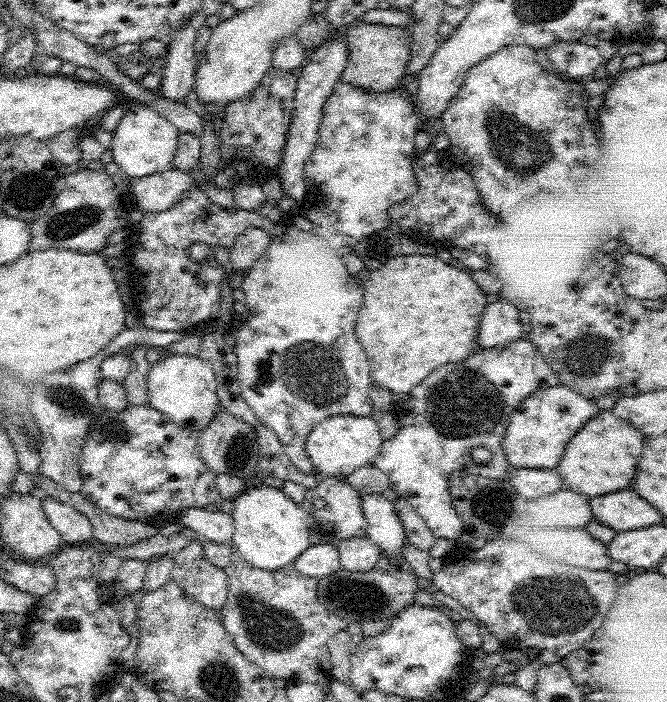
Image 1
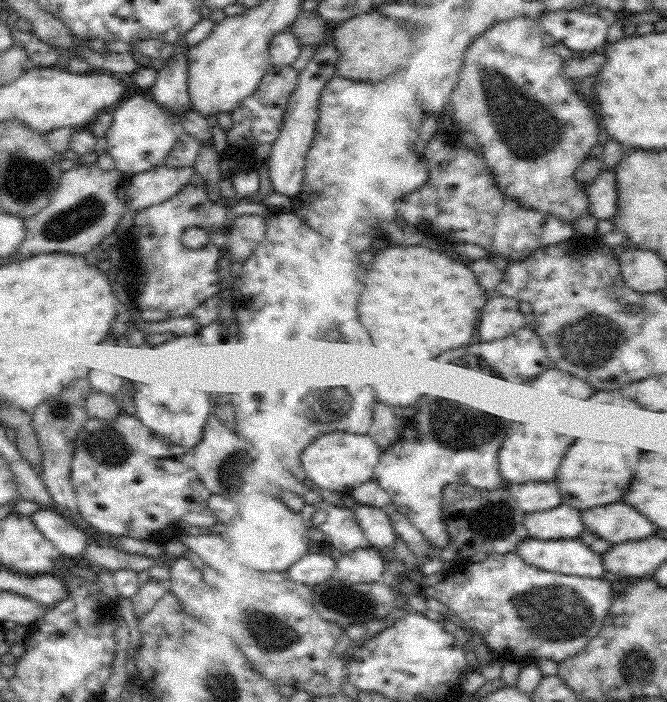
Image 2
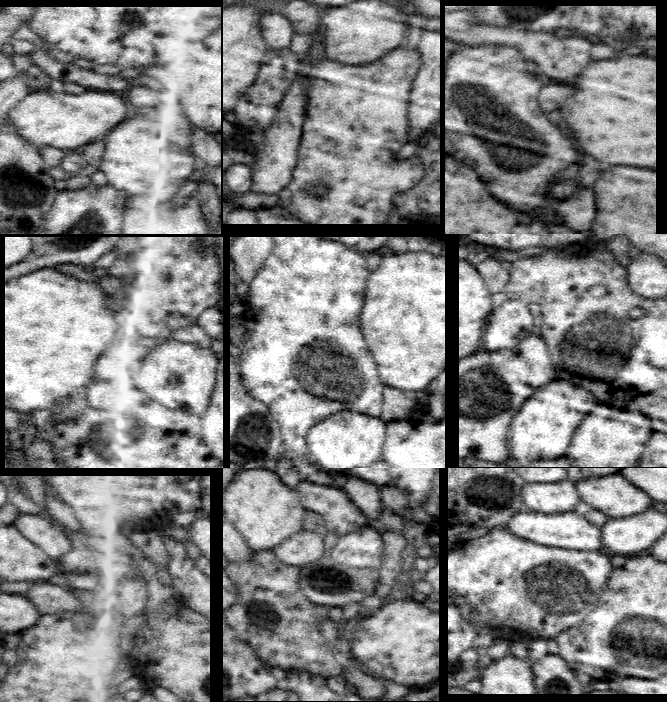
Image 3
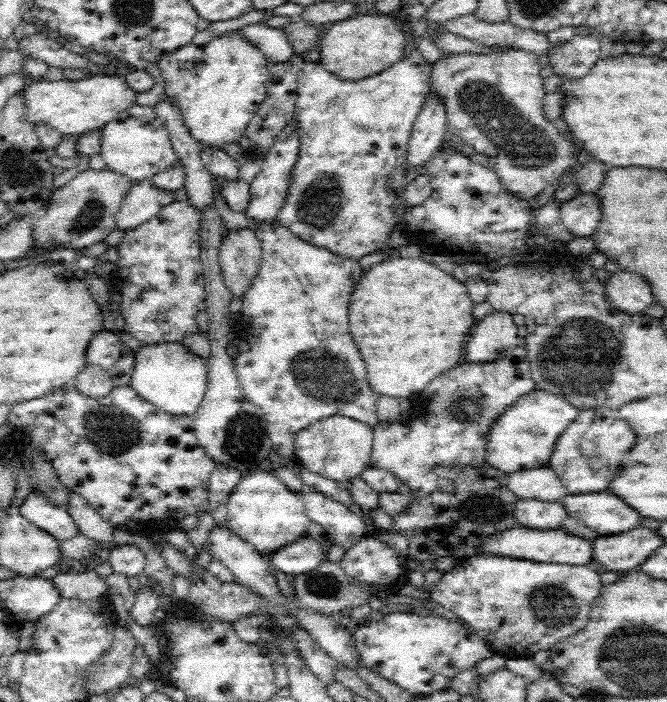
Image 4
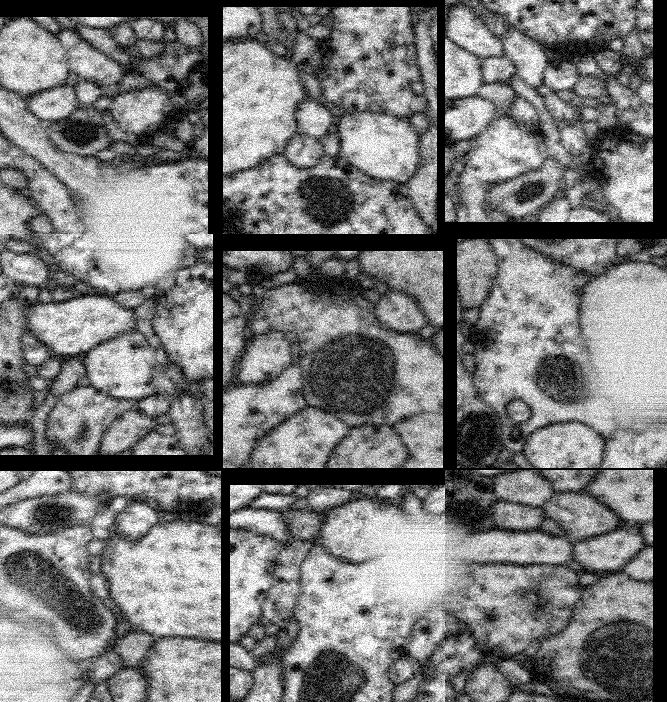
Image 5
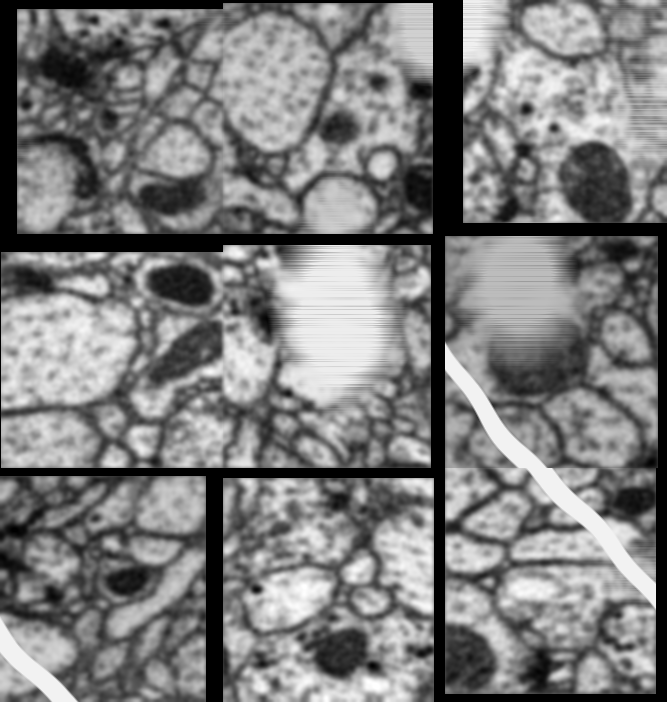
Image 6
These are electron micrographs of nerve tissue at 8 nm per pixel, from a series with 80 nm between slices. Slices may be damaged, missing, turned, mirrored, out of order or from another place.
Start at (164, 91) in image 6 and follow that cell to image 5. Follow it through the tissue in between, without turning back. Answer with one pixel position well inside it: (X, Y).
(527, 54)

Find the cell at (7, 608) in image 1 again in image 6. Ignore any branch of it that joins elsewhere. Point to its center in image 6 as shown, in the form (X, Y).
(221, 128)

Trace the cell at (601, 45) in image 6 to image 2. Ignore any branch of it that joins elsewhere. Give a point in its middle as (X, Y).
(370, 46)

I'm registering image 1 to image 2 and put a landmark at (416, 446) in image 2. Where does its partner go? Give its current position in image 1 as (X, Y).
(416, 431)

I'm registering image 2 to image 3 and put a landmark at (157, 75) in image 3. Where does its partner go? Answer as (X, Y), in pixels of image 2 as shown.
(155, 57)

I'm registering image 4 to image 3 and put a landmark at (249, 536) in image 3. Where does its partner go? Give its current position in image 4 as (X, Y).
(254, 545)

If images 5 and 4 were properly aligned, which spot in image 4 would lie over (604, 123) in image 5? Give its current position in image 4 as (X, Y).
(174, 604)

